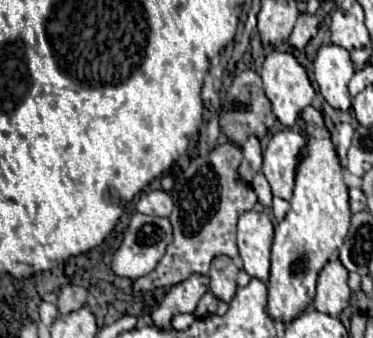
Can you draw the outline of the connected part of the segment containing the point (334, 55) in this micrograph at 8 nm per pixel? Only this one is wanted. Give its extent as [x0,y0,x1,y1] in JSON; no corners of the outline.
[314,45,354,113]

